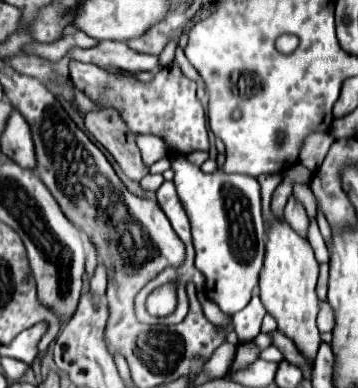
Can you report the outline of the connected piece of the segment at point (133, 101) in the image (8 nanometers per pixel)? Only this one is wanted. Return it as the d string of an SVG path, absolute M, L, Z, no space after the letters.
M71 62L69 70L71 70L71 82L77 88L81 88L94 104L101 108L115 106L133 132L139 134L149 132L161 136L167 144L169 154L175 152L189 154L195 150L209 150L205 110L195 96L197 84L185 78L175 62L161 68L155 74L153 82L149 83L140 82L133 77L109 74L97 65L83 64L83 62Z

